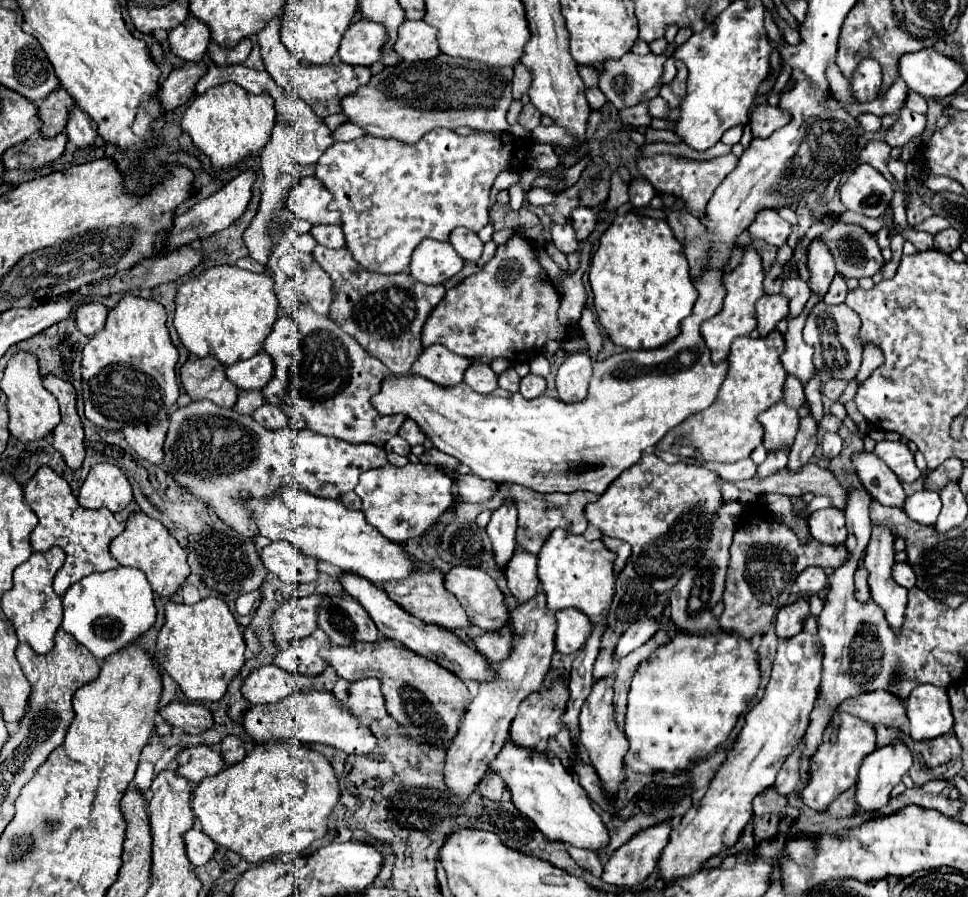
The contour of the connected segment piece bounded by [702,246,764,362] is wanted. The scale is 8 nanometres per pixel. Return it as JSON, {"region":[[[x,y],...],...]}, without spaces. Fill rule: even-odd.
{"region":[[[748,246],[744,250],[742,262],[726,276],[726,290],[728,292],[726,292],[726,298],[724,298],[724,308],[716,316],[712,316],[710,320],[706,320],[702,324],[702,336],[708,344],[708,348],[712,350],[712,360],[714,362],[720,362],[724,356],[728,356],[734,338],[748,336],[756,328],[756,308],[754,308],[754,304],[764,294],[762,280],[764,280],[762,258],[758,256],[758,252],[752,246]]]}

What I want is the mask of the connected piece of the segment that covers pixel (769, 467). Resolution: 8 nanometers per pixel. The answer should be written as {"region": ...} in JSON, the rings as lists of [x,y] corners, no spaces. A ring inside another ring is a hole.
{"region":[[[790,448],[770,450],[768,458],[758,466],[758,476],[768,476],[768,474],[774,474],[776,470],[786,468],[786,464],[788,464],[788,452],[790,452]]]}

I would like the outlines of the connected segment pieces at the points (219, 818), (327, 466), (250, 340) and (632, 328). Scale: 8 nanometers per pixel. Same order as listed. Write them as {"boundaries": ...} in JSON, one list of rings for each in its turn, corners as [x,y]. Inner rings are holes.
{"boundaries":[[[[298,742],[286,744],[258,744],[242,762],[236,762],[216,776],[204,778],[194,796],[192,810],[202,822],[204,834],[208,834],[218,846],[238,852],[252,864],[272,860],[288,852],[304,852],[314,840],[326,836],[328,820],[340,802],[338,778],[332,764],[320,752],[302,746]]],[[[192,402],[186,408],[176,410],[170,416],[170,430],[164,442],[164,464],[168,466],[170,476],[180,484],[190,488],[196,496],[204,498],[206,506],[220,516],[222,522],[232,526],[236,532],[242,536],[254,538],[258,536],[256,524],[248,520],[248,512],[232,502],[236,498],[252,496],[272,496],[280,486],[286,484],[296,484],[302,490],[308,490],[314,496],[324,496],[324,498],[338,498],[340,494],[354,490],[358,476],[364,470],[384,466],[386,460],[386,450],[378,446],[368,446],[368,444],[356,444],[350,446],[348,442],[336,442],[336,438],[324,438],[322,434],[314,434],[312,430],[302,430],[294,432],[292,428],[284,430],[264,430],[262,426],[256,426],[250,416],[242,416],[232,412],[232,408],[224,410],[220,406],[212,406],[212,402]]],[[[214,266],[204,270],[202,274],[190,278],[178,288],[174,302],[176,302],[174,328],[184,348],[198,358],[206,358],[210,354],[218,358],[224,366],[252,358],[256,352],[260,352],[260,346],[268,336],[268,330],[272,330],[272,324],[278,318],[278,298],[272,292],[272,278],[268,278],[266,274],[242,270],[238,266]]],[[[628,212],[626,216],[616,216],[612,226],[602,234],[600,246],[592,256],[590,264],[590,286],[594,294],[596,318],[602,324],[604,334],[622,348],[628,350],[652,350],[668,344],[680,334],[680,322],[692,312],[698,298],[694,288],[684,248],[676,242],[666,220],[654,220],[640,212]]]]}

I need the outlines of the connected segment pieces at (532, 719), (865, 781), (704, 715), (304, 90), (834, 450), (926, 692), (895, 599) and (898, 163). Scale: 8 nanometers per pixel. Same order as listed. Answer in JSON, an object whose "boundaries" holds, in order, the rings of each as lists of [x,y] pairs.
{"boundaries":[[[[556,678],[546,690],[530,694],[512,720],[510,738],[520,746],[536,748],[542,740],[554,738],[562,730],[560,716],[566,710],[570,690],[564,678]]],[[[892,742],[868,754],[858,772],[856,812],[878,812],[888,804],[892,788],[912,766],[912,754],[902,742]]],[[[718,630],[716,634],[672,634],[672,638],[662,644],[654,654],[650,654],[648,660],[644,660],[638,668],[638,672],[632,678],[630,684],[630,700],[628,700],[628,712],[626,712],[626,738],[630,742],[630,750],[626,754],[626,766],[638,774],[650,774],[650,772],[676,772],[692,766],[698,760],[704,760],[710,752],[714,752],[732,732],[732,728],[738,722],[738,716],[746,712],[750,700],[756,696],[760,684],[760,668],[758,668],[758,652],[752,648],[752,642],[742,638],[740,634],[732,634],[728,630]]],[[[326,64],[326,66],[296,66],[290,70],[290,78],[298,86],[298,96],[320,116],[342,112],[340,100],[356,94],[356,90],[370,82],[372,70],[366,66],[348,66],[348,64]]],[[[824,434],[824,438],[822,438],[820,444],[822,444],[824,456],[826,456],[828,460],[836,458],[836,456],[840,454],[840,450],[842,450],[842,438],[840,438],[838,434]]],[[[922,684],[916,686],[908,700],[906,712],[910,720],[910,736],[914,740],[932,740],[952,730],[952,712],[948,692],[944,688]]],[[[872,524],[872,538],[866,546],[864,564],[868,570],[868,584],[872,600],[886,612],[886,618],[894,630],[900,630],[906,610],[908,590],[898,586],[890,574],[894,564],[894,534],[882,526]]],[[[890,158],[888,160],[888,169],[892,173],[897,184],[901,184],[906,180],[906,163],[904,163],[902,160]]]]}

